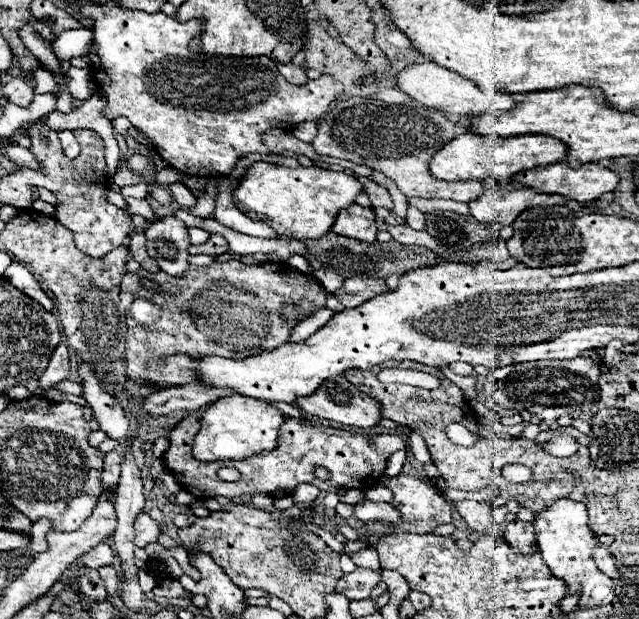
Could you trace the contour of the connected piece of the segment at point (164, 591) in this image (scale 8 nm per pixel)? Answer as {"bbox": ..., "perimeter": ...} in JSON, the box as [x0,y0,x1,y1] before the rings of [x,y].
{"bbox":[152,579,192,598],"perimeter":[[[165,579],[161,585],[156,585],[152,592],[155,596],[166,598],[189,598],[192,593],[183,588],[179,580]]]}

